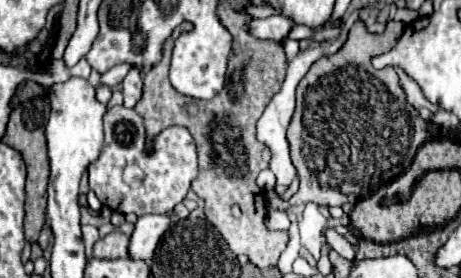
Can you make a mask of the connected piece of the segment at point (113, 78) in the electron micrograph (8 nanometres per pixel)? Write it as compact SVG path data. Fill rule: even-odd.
M122 63L122 65L116 65L116 67L108 69L108 71L102 73L102 77L100 77L100 85L106 85L106 87L116 87L116 85L120 85L122 79L126 77L126 73L130 71L130 67L132 67L132 65Z

